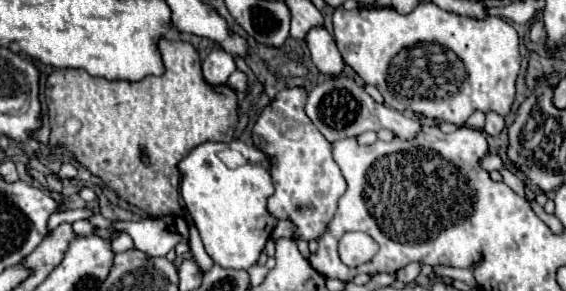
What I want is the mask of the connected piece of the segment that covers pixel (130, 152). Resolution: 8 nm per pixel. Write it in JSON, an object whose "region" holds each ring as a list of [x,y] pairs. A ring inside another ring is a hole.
{"region":[[[166,39],[158,41],[158,51],[164,57],[164,73],[160,77],[146,75],[144,79],[132,81],[108,81],[104,77],[92,77],[82,69],[54,69],[46,79],[46,105],[50,119],[50,143],[64,143],[80,165],[84,165],[92,175],[98,175],[110,189],[114,189],[128,203],[144,209],[150,217],[178,215],[178,161],[196,145],[206,141],[232,141],[238,123],[238,103],[236,91],[232,87],[216,87],[204,81],[200,71],[200,57],[192,43]],[[68,117],[78,117],[82,121],[82,131],[78,135],[68,135],[64,121]],[[142,149],[150,155],[150,163],[142,163]]]}

